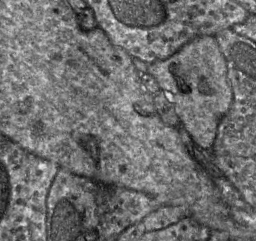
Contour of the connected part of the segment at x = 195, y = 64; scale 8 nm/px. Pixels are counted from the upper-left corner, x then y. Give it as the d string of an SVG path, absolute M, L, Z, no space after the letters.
M198 36L185 44L165 60L146 66L151 74L173 100L181 126L193 141L205 151L211 151L221 118L233 102L233 90L227 76L227 63L214 36Z

